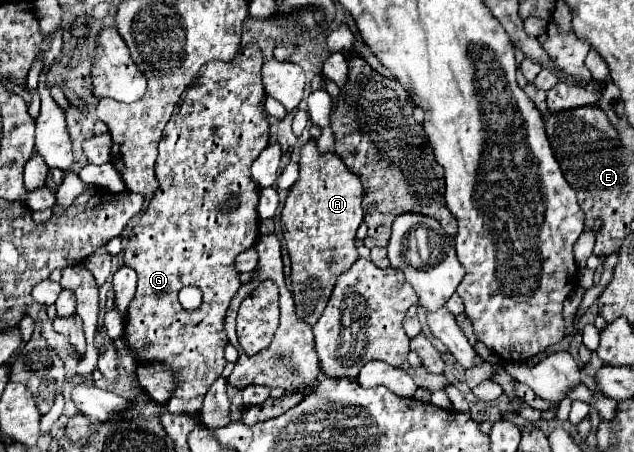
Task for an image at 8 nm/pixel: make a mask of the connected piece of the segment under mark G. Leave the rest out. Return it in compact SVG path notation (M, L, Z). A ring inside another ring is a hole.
M248 43L232 61L210 61L196 73L160 141L156 161L156 179L160 187L132 229L124 249L124 263L138 273L138 291L128 309L124 337L144 363L166 363L174 367L178 389L168 401L168 411L176 415L196 417L202 411L206 391L222 375L226 365L224 347L228 343L224 315L242 285L240 273L234 267L236 255L254 247L260 235L256 211L260 187L250 177L250 165L258 159L270 137L270 125L262 109L262 63L260 47ZM184 285L196 285L202 291L202 305L194 311L186 311L178 301L178 291Z

